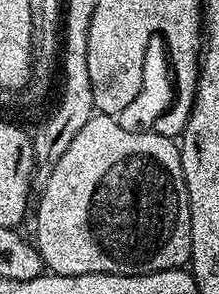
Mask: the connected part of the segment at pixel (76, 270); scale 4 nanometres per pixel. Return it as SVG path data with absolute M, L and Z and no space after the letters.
M98 113L98 114L97 114L97 115L96 115L96 116L94 116L94 117L92 117L92 118L89 118L89 119L88 119L88 120L87 120L87 124L85 124L85 125L84 125L84 126L83 126L83 128L81 128L81 129L80 129L80 130L79 130L79 132L78 132L78 133L77 133L77 135L76 135L76 136L75 136L75 140L71 140L71 144L70 144L70 145L69 145L69 147L68 147L68 148L67 148L67 152L63 152L63 156L62 156L62 157L61 157L61 158L60 158L60 160L58 160L58 162L57 162L57 163L56 163L56 165L54 165L54 166L53 166L53 168L52 168L52 170L51 170L51 171L50 171L50 172L49 172L49 173L48 173L48 176L47 176L47 178L49 178L49 180L48 180L48 181L47 181L47 182L46 182L46 184L45 184L45 192L44 192L44 193L43 193L43 194L42 194L42 196L41 196L41 204L40 204L40 205L39 205L39 206L38 206L38 208L37 208L37 205L36 205L36 208L35 208L35 214L36 214L36 210L37 210L37 238L36 238L36 237L35 237L35 245L36 245L36 247L37 247L37 251L38 251L38 252L40 252L40 254L41 254L41 259L42 259L42 260L44 260L44 261L45 261L45 270L46 270L46 271L49 271L49 272L52 272L52 273L55 273L55 274L70 274L70 275L71 275L71 276L83 276L83 275L84 275L84 274L126 274L126 275L127 275L127 276L139 276L139 275L140 275L140 274L150 274L150 273L151 273L151 272L163 272L163 271L164 271L164 270L175 270L175 269L178 269L178 268L181 268L181 267L184 267L184 266L185 266L185 265L186 265L186 263L188 263L188 262L189 262L189 257L190 257L190 256L191 256L191 208L190 208L190 207L189 207L189 197L188 197L188 196L187 196L187 184L186 184L186 183L185 183L185 177L184 177L184 176L183 176L183 164L182 164L182 163L181 163L181 147L180 147L180 145L178 145L178 143L177 143L177 142L176 142L176 141L174 141L174 139L172 139L172 138L168 138L168 137L167 137L167 136L159 136L159 135L158 135L158 134L155 134L155 133L152 133L152 132L146 132L146 134L132 134L132 132L131 132L131 131L129 131L129 130L128 130L128 128L127 128L127 127L125 127L125 126L120 126L120 124L119 124L119 123L117 123L117 122L120 122L120 121L118 121L118 119L117 119L117 118L116 118L116 117L113 117L113 116L110 116L110 115L108 115L108 114L103 114L103 113Z

